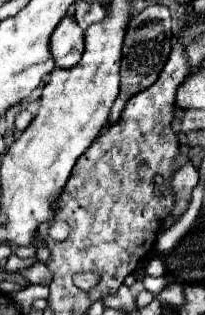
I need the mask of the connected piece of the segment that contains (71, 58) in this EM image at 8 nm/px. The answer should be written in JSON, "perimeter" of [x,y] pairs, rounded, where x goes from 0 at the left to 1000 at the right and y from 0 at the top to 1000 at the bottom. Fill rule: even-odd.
{"perimeter":[[[317,51],[249,108],[239,152],[278,216],[366,210],[405,171],[405,95],[376,83],[356,57]]]}

